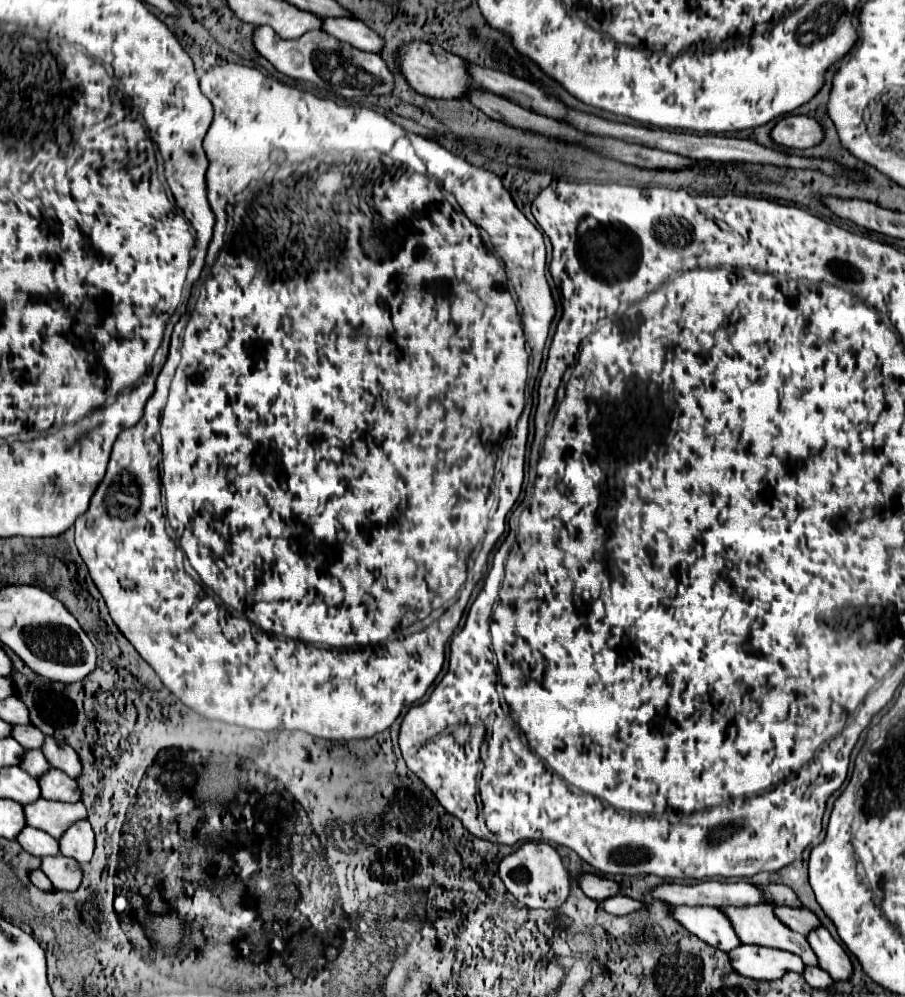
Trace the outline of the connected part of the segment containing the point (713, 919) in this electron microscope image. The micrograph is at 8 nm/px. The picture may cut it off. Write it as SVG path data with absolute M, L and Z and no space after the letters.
M668 906L668 916L682 924L688 932L698 936L700 940L708 942L714 948L720 948L724 952L736 948L740 940L736 940L732 926L724 916L720 916L720 910L710 906Z

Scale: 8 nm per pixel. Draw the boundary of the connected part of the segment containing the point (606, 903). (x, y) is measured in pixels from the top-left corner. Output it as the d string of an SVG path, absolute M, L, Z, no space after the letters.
M620 894L600 900L598 906L600 906L602 910L606 910L608 914L616 914L616 916L622 916L622 914L628 914L628 912L634 912L634 910L642 908L642 904L640 904L638 900L632 900L632 898L620 896Z

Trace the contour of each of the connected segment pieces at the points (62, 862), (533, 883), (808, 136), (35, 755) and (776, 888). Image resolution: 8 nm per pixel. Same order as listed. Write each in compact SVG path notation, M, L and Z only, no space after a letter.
M64 854L42 858L40 870L50 878L50 882L54 884L56 890L72 892L80 886L80 880L82 880L80 864L76 860L70 860Z
M526 842L516 852L504 856L500 860L500 878L514 898L528 908L558 908L566 900L570 882L574 880L566 870L564 860L546 842Z
M782 116L770 130L770 140L776 146L806 150L824 138L822 128L808 116Z
M26 750L24 756L20 758L20 768L24 768L24 772L28 772L30 776L40 776L44 774L44 770L48 770L48 762L44 760L44 754L40 750Z
M758 884L756 888L760 888L762 898L768 900L770 904L790 906L790 908L804 908L804 904L796 896L796 892L786 884Z

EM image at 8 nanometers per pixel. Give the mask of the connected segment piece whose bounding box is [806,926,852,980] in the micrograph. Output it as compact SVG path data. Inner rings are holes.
M818 926L810 934L806 934L806 940L818 956L818 966L824 968L834 980L846 980L852 974L848 954L824 926Z

